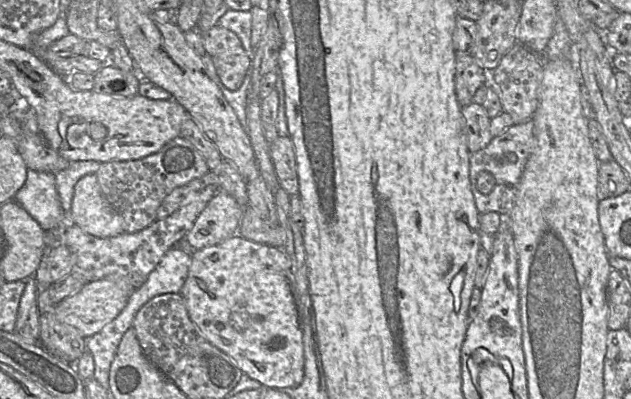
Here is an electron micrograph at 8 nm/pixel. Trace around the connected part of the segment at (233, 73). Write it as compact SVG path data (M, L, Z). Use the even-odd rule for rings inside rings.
M219 24L202 32L201 36L205 51L211 57L224 86L231 91L238 90L243 84L245 76L251 67L251 57L245 52L238 36Z

